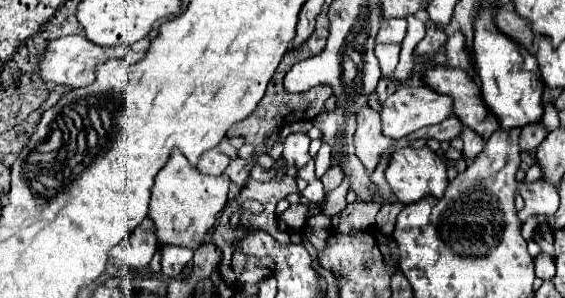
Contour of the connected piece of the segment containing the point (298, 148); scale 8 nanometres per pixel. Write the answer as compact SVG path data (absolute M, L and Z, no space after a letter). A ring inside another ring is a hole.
M292 133L284 141L284 153L282 153L282 157L286 161L292 161L292 165L296 169L300 169L308 161L312 161L312 157L308 153L308 145L310 145L310 139L308 139L306 133Z

